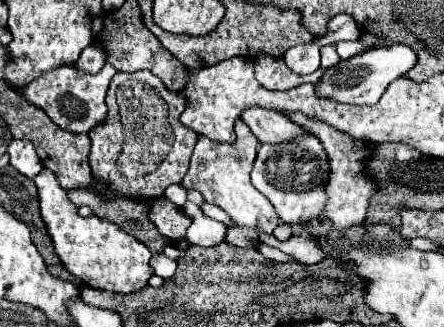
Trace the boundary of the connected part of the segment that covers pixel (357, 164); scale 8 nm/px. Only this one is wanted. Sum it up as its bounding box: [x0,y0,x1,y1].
[286,112,374,230]

